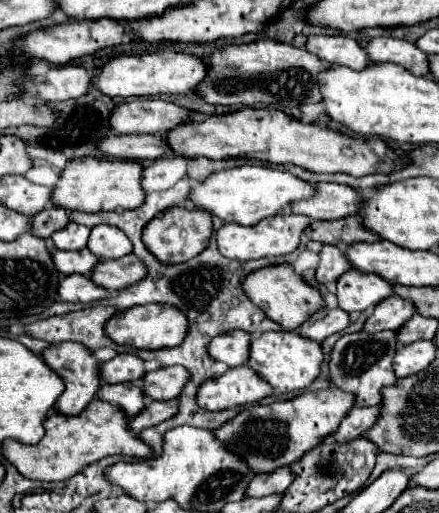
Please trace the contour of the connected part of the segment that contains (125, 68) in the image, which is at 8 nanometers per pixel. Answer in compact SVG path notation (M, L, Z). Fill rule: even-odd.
M156 51L144 55L120 55L102 65L100 77L96 79L96 89L110 97L154 97L154 95L184 95L196 93L198 85L208 75L206 59L190 53L176 51Z

